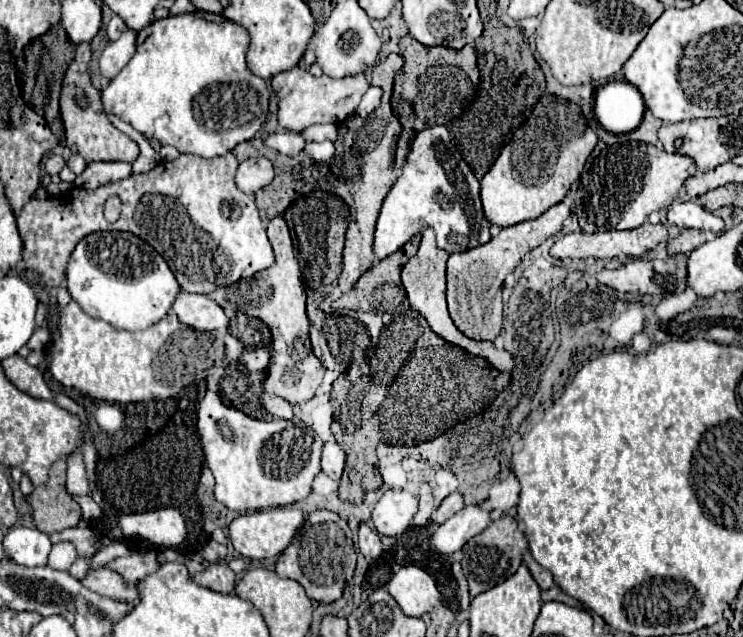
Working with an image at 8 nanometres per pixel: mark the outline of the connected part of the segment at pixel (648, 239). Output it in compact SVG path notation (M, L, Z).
M643 223L637 229L631 231L603 231L603 233L571 233L571 235L563 235L559 241L553 243L551 247L551 255L557 259L585 259L585 257L595 257L595 259L611 259L617 255L627 255L627 257L641 257L647 251L655 249L661 241L667 239L667 227L665 225L653 225L653 223Z

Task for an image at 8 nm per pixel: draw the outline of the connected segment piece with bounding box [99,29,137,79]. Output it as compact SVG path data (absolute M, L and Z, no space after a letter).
M129 29L117 41L105 47L105 51L101 53L101 61L99 61L103 77L113 79L129 63L129 59L135 53L135 37L137 37L135 31Z

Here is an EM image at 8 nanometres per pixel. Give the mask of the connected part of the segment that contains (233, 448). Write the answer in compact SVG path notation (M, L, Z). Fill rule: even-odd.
M209 389L199 402L197 432L203 445L204 463L213 471L217 481L215 497L227 509L233 509L233 511L285 507L295 501L301 501L311 493L311 483L315 475L321 471L319 459L321 459L323 441L311 427L307 427L301 421L297 421L295 425L293 421L285 421L285 419L273 419L273 421L253 419L235 407L223 405L223 399L217 389Z

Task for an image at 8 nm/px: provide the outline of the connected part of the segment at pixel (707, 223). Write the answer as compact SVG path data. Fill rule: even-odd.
M673 203L667 209L667 219L669 223L677 225L677 227L687 227L687 229L703 229L703 231L713 231L713 233L721 233L725 229L725 223L721 217L713 215L711 211L703 209L697 203Z

